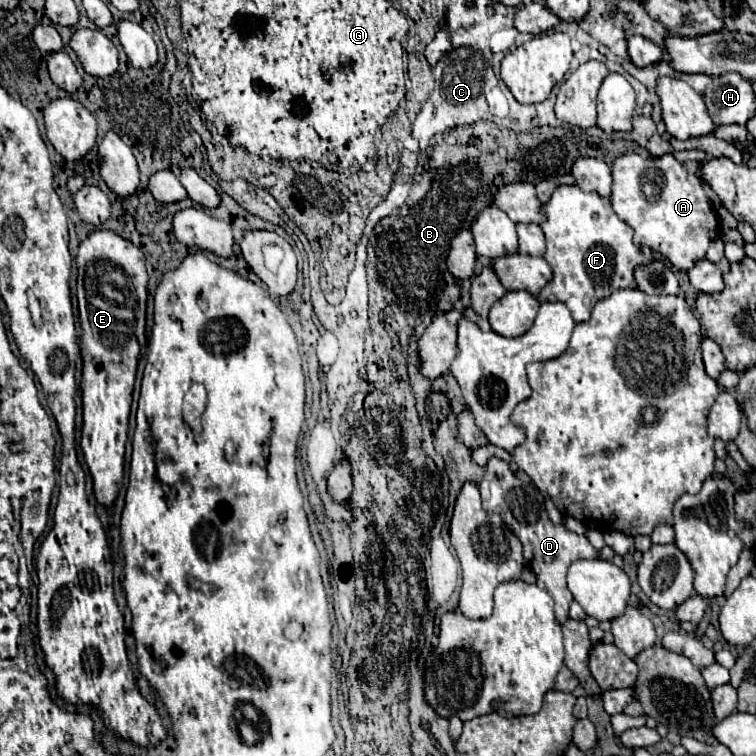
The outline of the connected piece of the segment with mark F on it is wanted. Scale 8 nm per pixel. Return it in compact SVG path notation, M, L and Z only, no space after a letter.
M560 185L554 189L548 203L542 205L542 213L546 215L546 221L540 223L540 229L546 237L546 253L542 255L546 263L552 267L552 281L540 291L538 301L540 303L564 303L572 311L572 319L576 323L584 323L590 319L590 311L596 305L596 301L606 299L610 293L618 289L634 289L634 269L640 263L652 263L654 255L648 247L636 247L632 243L632 229L618 219L614 213L610 199L600 197L596 191L582 191L576 185Z

